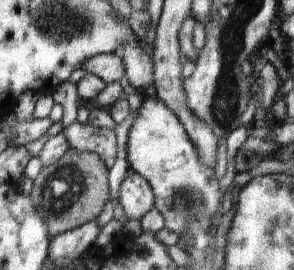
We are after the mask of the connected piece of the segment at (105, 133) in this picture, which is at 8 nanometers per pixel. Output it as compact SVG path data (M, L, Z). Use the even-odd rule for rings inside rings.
M74 121L72 125L63 129L63 133L68 137L70 148L78 149L78 152L98 153L108 170L115 164L118 146L113 130Z

